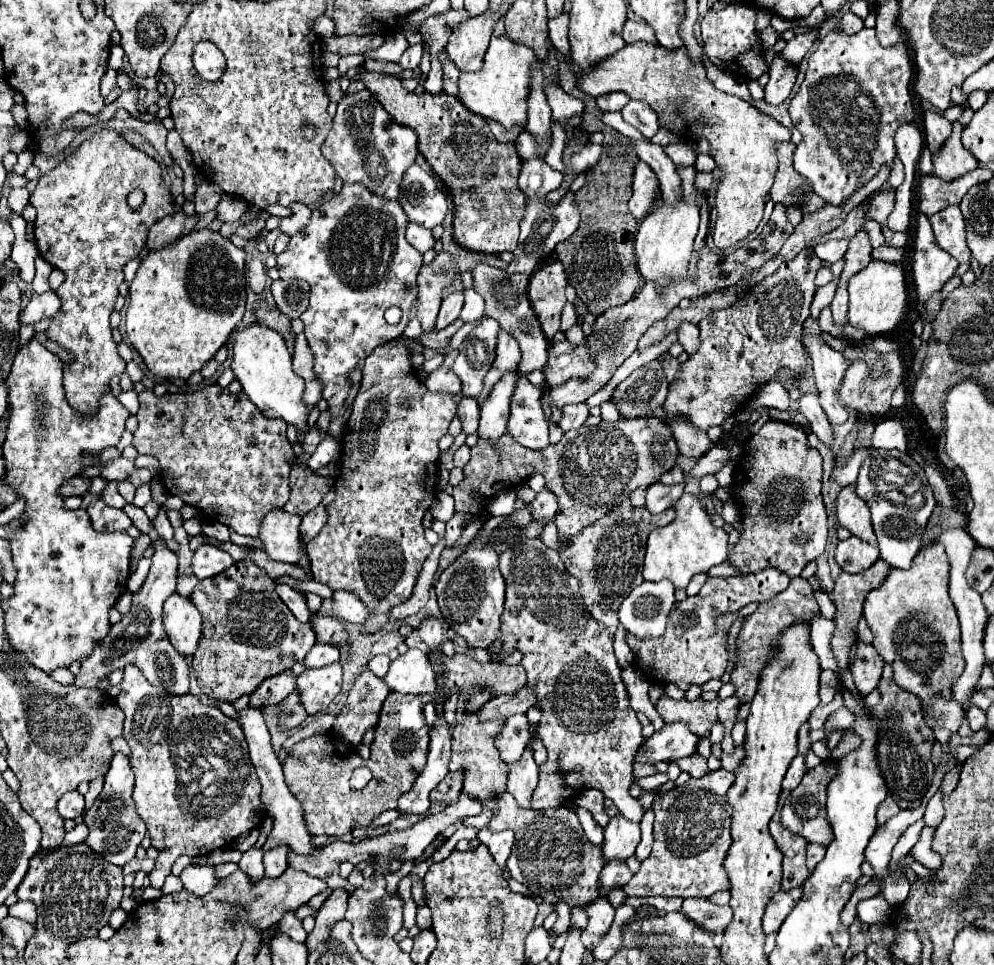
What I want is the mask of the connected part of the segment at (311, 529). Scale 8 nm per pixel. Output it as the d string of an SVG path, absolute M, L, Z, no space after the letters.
M317 506L309 514L305 514L303 522L301 522L303 544L307 544L311 538L315 538L319 534L319 530L325 526L325 522L327 522L327 510L325 510L325 506Z

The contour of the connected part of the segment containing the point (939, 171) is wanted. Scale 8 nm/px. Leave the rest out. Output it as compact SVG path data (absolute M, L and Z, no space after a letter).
M953 122L951 138L945 142L939 154L933 154L933 176L943 178L945 182L953 182L977 168L975 156L971 156L971 152L967 152L961 144L961 132L959 122Z

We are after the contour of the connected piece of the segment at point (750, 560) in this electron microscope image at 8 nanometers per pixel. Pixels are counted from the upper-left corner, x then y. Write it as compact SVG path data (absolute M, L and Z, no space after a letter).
M767 420L759 428L759 432L745 444L743 456L735 466L735 482L731 484L733 498L741 510L745 528L729 558L733 566L745 574L777 568L789 578L797 578L809 562L823 554L827 542L827 514L821 498L821 472L821 456L817 448L809 446L805 430L779 420Z

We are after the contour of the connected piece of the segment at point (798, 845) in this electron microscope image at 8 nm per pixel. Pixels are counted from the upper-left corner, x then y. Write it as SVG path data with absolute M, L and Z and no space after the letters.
M771 822L771 834L783 852L783 890L793 890L803 886L803 882L809 878L809 868L805 864L807 856L807 840L799 834L793 834L781 822Z

